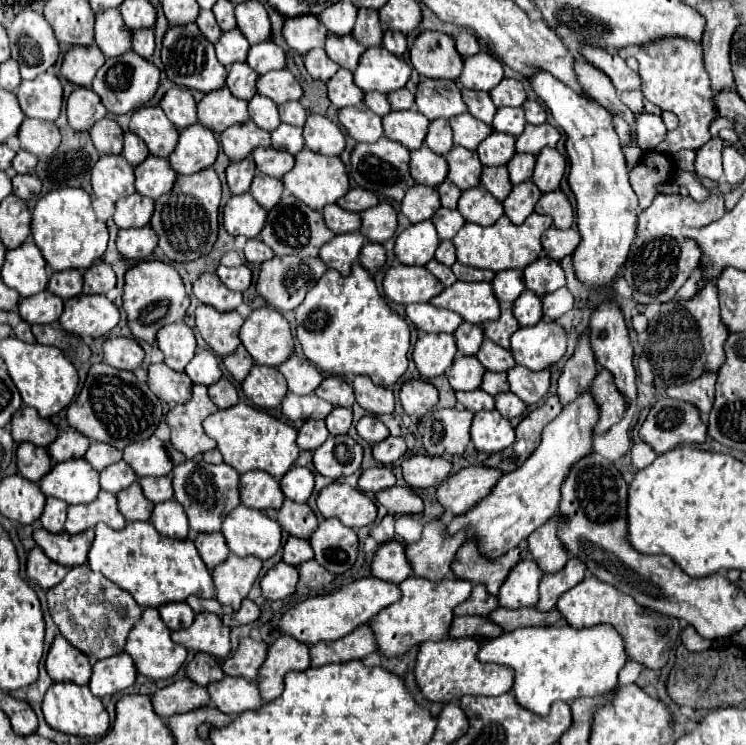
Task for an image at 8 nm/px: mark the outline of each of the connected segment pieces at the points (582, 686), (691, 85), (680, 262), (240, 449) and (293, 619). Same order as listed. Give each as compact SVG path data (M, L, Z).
M569 625L561 627L527 627L515 629L511 633L501 633L499 637L485 641L479 649L481 663L497 663L511 667L515 671L513 693L523 709L533 711L537 715L547 715L553 701L573 701L579 697L595 697L615 689L617 673L627 663L627 655L623 649L623 639L611 625L595 625L589 629L573 629Z
M665 37L663 41L651 41L651 45L637 45L617 51L619 57L635 57L639 61L639 77L641 77L641 91L645 99L655 103L661 109L673 111L679 117L677 129L669 131L665 141L657 145L663 155L675 155L681 149L699 149L703 147L711 135L709 125L719 115L717 105L713 101L713 91L709 77L703 69L703 53L701 45L695 41L687 41L685 37Z
M657 195L649 209L639 213L637 239L631 245L629 259L625 263L623 277L633 289L637 303L667 303L675 297L677 289L689 279L693 269L699 265L699 247L695 241L681 235L681 227L705 227L725 215L723 195L711 195L703 203L695 203L683 195Z
M237 403L229 409L219 409L211 413L203 421L203 429L211 439L217 441L217 449L221 451L225 463L231 465L237 473L261 469L281 479L299 457L299 447L295 443L297 431L291 425L271 417L269 413L245 403Z
M373 577L353 581L335 593L329 595L319 595L319 597L309 597L295 607L291 607L281 619L279 619L279 633L281 635L291 635L293 639L305 643L305 645L315 645L319 641L335 641L339 637L345 637L359 625L369 623L381 609L387 605L399 601L399 587L391 585L387 581L379 581Z

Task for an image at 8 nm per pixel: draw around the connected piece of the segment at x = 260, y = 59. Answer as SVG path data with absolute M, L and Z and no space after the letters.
M273 41L257 43L249 49L247 63L251 69L255 69L259 75L265 75L267 71L273 69L283 69L285 67L285 51L275 45Z

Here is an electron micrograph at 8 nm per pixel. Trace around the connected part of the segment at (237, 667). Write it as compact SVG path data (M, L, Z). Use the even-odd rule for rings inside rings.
M245 637L239 641L237 653L221 661L221 669L225 675L235 675L247 681L255 681L265 657L267 657L267 643Z

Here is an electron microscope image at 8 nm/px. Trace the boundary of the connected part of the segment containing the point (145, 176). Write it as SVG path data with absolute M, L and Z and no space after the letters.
M149 155L139 167L135 167L135 187L143 197L159 199L175 185L177 173L163 157Z

